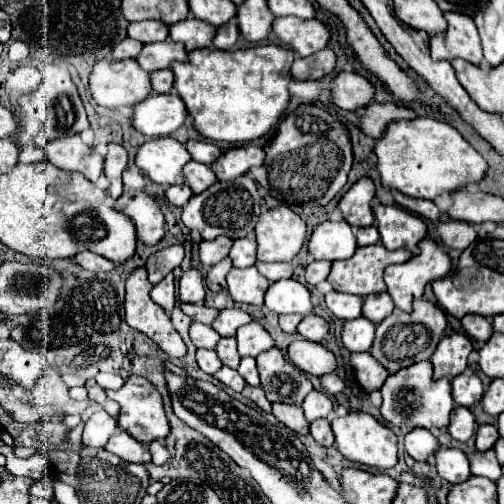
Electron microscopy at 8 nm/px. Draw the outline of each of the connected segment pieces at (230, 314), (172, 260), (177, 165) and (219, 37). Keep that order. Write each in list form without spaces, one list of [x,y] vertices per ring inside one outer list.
[[[225,308],[219,312],[219,316],[213,320],[213,328],[221,334],[221,336],[235,336],[237,328],[243,324],[249,324],[251,316],[243,310],[237,308]]]
[[[169,246],[159,250],[157,254],[151,254],[147,258],[147,272],[149,272],[149,282],[159,284],[169,272],[173,272],[183,260],[183,246]]]
[[[171,136],[147,140],[135,158],[135,164],[145,176],[157,184],[183,184],[183,166],[191,160],[191,154],[181,142]]]
[[[235,20],[227,22],[225,26],[217,28],[217,34],[215,34],[215,40],[213,40],[213,46],[219,48],[219,50],[231,50],[235,46],[239,38],[239,26]]]

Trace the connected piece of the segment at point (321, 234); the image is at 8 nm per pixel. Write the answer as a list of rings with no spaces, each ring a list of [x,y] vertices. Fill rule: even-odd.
[[[341,220],[341,222],[321,222],[309,242],[307,242],[307,248],[309,248],[309,254],[315,258],[315,260],[343,260],[343,258],[349,258],[355,248],[357,248],[357,242],[355,242],[355,234],[353,234],[353,228]]]

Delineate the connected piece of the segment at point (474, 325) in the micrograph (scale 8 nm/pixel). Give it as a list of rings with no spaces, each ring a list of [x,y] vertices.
[[[467,314],[465,318],[461,318],[461,324],[465,328],[465,332],[475,338],[477,342],[487,342],[493,334],[493,324],[489,318],[481,316],[481,314]]]

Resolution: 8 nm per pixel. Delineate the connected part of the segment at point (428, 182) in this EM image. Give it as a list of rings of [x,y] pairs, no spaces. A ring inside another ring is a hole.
[[[433,118],[391,122],[383,138],[375,144],[375,156],[385,186],[425,200],[435,200],[439,194],[455,192],[467,184],[477,184],[489,170],[485,158],[453,126]]]

